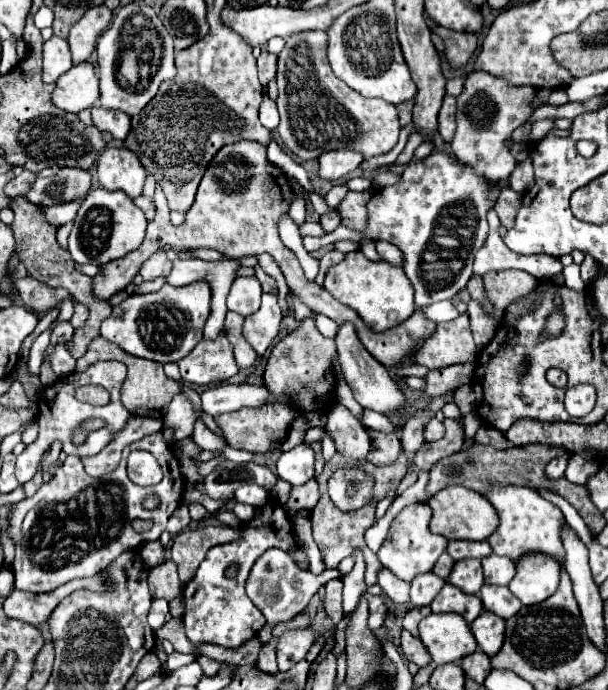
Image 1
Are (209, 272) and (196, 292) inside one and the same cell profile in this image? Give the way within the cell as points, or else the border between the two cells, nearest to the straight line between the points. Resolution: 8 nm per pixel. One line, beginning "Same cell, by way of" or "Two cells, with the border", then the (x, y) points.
Two cells, with the border (167, 284), (184, 287), (191, 283), (204, 281), (209, 285), (212, 299), (210, 300), (210, 317), (204, 326), (204, 338)

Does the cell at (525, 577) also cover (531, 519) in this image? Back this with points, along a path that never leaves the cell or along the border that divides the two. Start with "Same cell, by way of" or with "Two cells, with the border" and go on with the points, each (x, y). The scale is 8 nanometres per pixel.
Two cells, with the border (515, 562), (518, 561), (519, 557), (527, 553), (538, 551), (539, 553), (552, 555), (562, 564)

